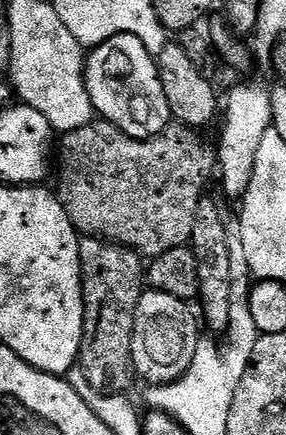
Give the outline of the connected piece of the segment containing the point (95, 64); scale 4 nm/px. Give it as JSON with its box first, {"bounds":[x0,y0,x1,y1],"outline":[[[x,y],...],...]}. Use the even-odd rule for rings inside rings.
{"bounds":[85,34,153,136],"outline":[[[135,34],[120,35],[117,43],[119,43],[120,49],[115,42],[96,44],[90,49],[91,58],[85,62],[85,85],[94,111],[96,113],[102,111],[100,117],[122,134],[135,136],[139,134],[138,131],[146,122],[151,108],[147,105],[145,97],[134,96],[131,93],[131,84],[127,81],[127,75],[131,72],[131,64],[135,68],[141,68],[150,60],[152,63],[153,56],[147,53],[146,46],[135,37]]]}

